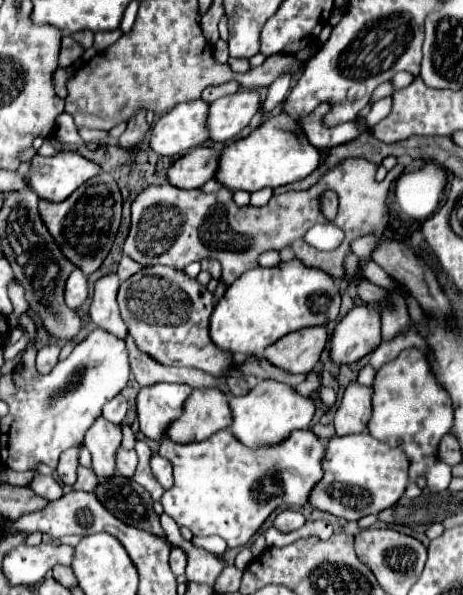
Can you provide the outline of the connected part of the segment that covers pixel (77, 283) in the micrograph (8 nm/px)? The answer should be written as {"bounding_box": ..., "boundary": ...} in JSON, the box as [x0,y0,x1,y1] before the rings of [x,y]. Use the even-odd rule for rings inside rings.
{"bounding_box":[65,267,89,309],"boundary":[[[77,267],[71,271],[67,283],[65,283],[65,303],[71,309],[77,309],[79,305],[83,305],[83,301],[87,299],[89,293],[89,285],[87,285],[87,275],[83,275],[83,271],[79,271]]]}

